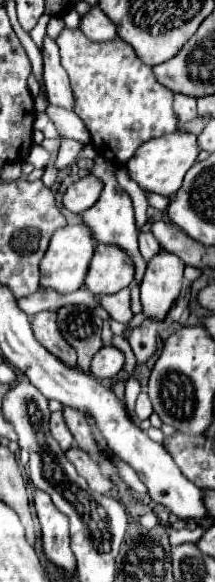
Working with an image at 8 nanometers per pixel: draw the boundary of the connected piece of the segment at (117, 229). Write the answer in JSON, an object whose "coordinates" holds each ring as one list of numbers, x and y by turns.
{"coordinates":[[96,156,92,174,98,176,104,182,104,190,102,190,102,196,98,198,98,202,92,208,88,208,86,212,82,212,82,222,86,226,90,226,96,242,110,242,110,244,124,246,124,250,128,250,132,254,132,258,136,258,136,278,134,280,136,280,136,284,140,284,144,270,146,270,146,262,142,260,142,256,138,252,138,234,140,232,138,232,138,226,136,226,136,220,134,220,132,200,130,200,126,191,119,186,115,177,115,166,112,166,110,162,104,162]]}

